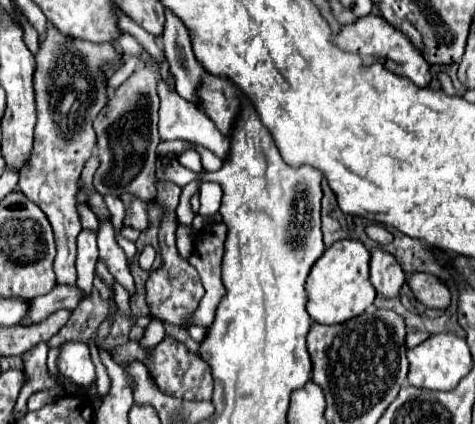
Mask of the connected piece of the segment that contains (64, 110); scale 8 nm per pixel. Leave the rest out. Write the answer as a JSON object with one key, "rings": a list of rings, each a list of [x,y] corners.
{"rings":[[[49,22],[45,40],[39,40],[39,50],[35,54],[35,142],[33,154],[29,154],[29,160],[19,170],[19,190],[45,212],[53,226],[57,244],[55,274],[59,284],[75,284],[77,280],[75,238],[81,232],[81,222],[75,210],[75,198],[81,170],[95,152],[93,120],[107,102],[109,76],[101,74],[101,62],[113,62],[113,58],[123,60],[123,52],[115,46],[109,46],[109,42],[97,46],[77,38],[65,38],[65,34],[53,30]]]}

